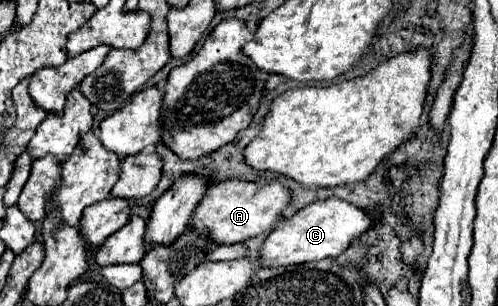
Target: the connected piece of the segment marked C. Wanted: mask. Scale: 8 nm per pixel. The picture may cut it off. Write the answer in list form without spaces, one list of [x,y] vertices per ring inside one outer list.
[[[327,198],[321,202],[313,202],[299,210],[295,216],[287,218],[283,226],[275,228],[261,244],[259,258],[263,268],[273,266],[299,266],[305,262],[315,262],[323,258],[339,256],[355,238],[359,238],[367,228],[375,224],[377,216],[371,216],[371,212],[359,210],[353,204],[341,200],[341,198]]]

